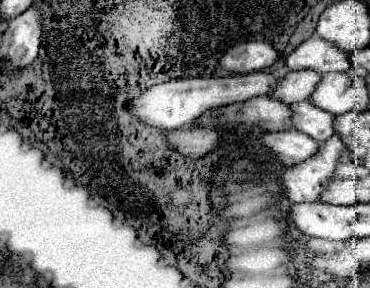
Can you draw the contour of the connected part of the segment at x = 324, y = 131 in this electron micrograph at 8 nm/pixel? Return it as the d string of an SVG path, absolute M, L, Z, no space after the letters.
M296 103L292 105L294 111L294 129L310 135L312 139L318 141L328 141L336 129L334 129L334 119L336 115L328 115L328 111L316 107L314 103Z

